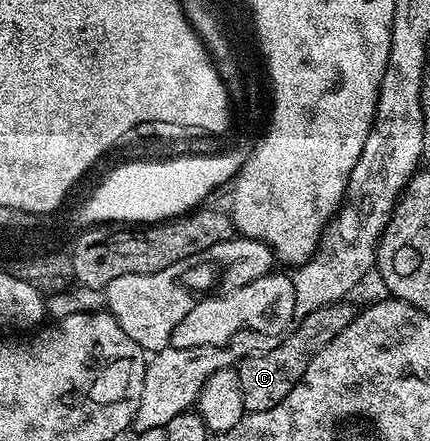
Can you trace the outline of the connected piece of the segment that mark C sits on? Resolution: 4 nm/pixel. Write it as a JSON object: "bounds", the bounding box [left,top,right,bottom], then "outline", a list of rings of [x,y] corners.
{"bounds":[236,299,357,413],"outline":[[[345,299],[335,301],[329,305],[318,307],[314,311],[303,314],[295,322],[294,328],[287,335],[282,336],[269,349],[264,349],[261,353],[252,353],[244,362],[239,362],[236,374],[238,383],[242,383],[242,403],[245,413],[257,413],[258,411],[270,411],[270,407],[278,407],[290,391],[302,379],[306,367],[310,367],[310,359],[334,339],[356,317],[357,306],[351,305],[351,300]]]}

